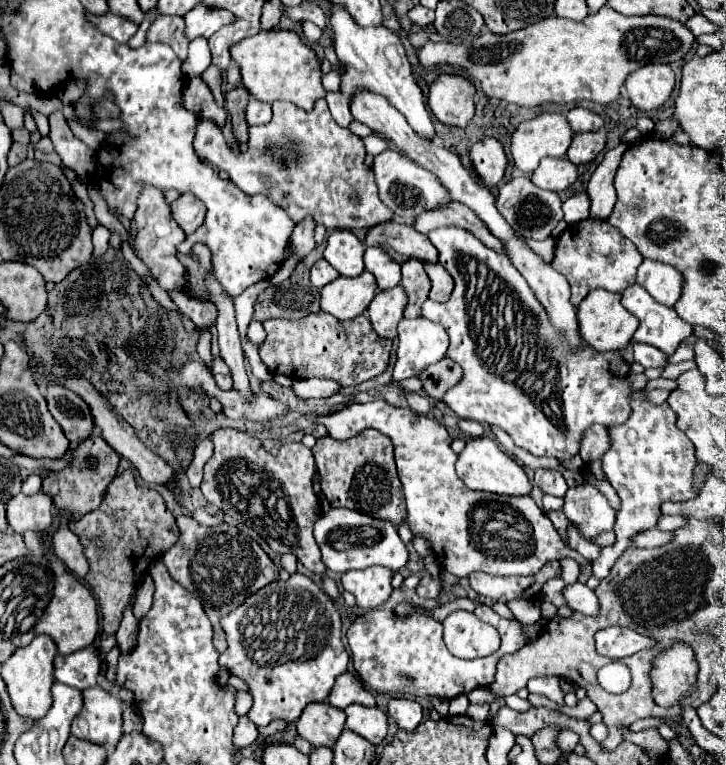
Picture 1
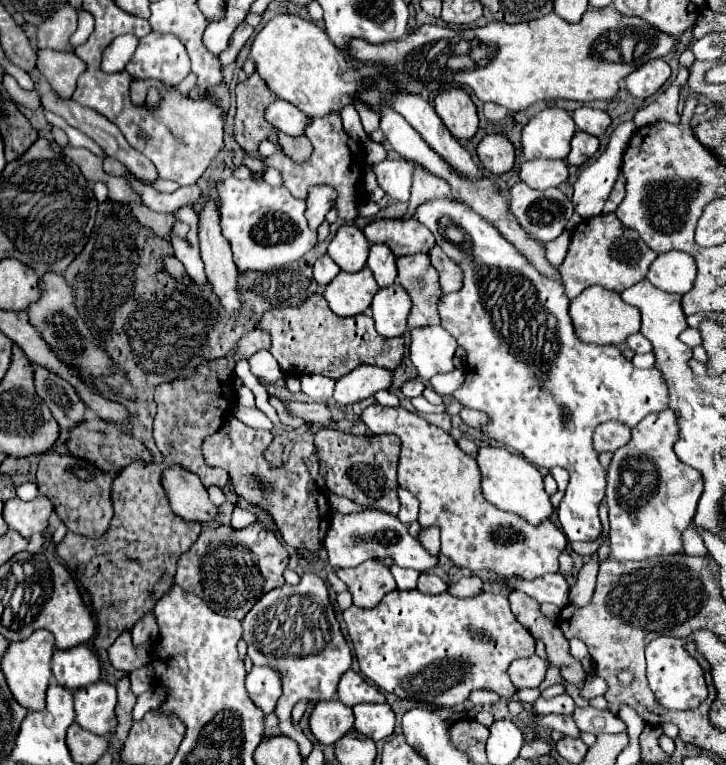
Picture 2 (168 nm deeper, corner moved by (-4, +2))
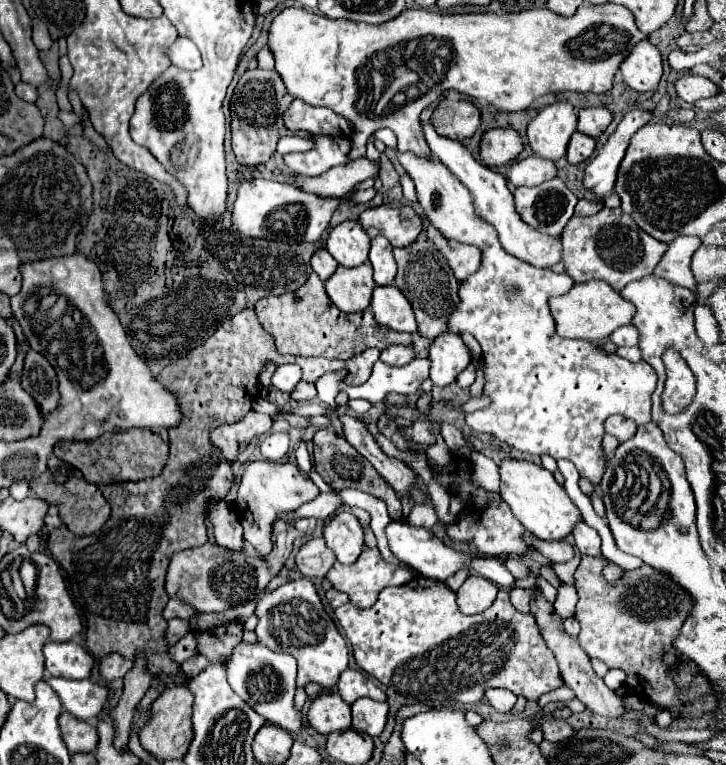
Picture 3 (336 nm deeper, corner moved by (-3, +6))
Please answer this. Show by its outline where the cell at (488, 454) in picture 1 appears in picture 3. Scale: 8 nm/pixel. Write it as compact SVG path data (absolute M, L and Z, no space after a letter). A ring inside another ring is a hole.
M510 458L510 460L502 460L498 472L500 472L502 500L510 506L512 514L522 522L522 526L540 540L546 542L562 540L568 532L572 532L574 524L582 518L576 504L570 502L564 488L554 480L552 472L548 472L544 466L538 466L528 460Z

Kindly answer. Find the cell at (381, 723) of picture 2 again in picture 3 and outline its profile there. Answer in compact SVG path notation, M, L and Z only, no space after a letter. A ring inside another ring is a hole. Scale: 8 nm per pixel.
M358 698L352 704L352 728L356 728L358 732L366 732L372 738L376 738L382 734L382 730L386 726L388 712L390 712L388 702Z

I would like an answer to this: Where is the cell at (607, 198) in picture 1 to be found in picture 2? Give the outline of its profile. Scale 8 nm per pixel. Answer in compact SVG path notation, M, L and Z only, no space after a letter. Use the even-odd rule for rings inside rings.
M619 174L619 180L615 182L613 192L605 204L605 212L615 212L615 208L623 202L623 198L625 198L625 184L623 184L623 174Z

